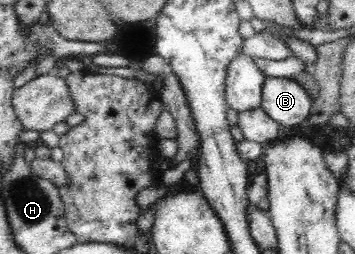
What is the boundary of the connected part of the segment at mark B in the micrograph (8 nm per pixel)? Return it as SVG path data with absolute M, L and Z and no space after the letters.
M265 77L261 108L282 128L294 128L309 120L312 99L296 80Z

